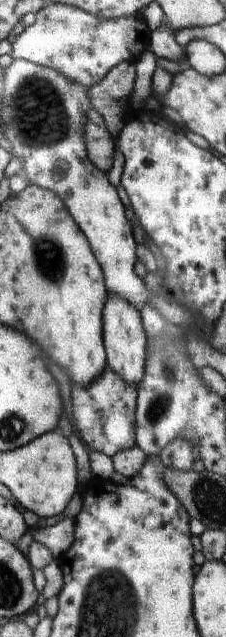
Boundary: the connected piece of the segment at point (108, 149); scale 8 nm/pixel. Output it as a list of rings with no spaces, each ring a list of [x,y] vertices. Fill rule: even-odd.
[[[89,121],[84,125],[84,143],[94,167],[108,173],[114,163],[114,142],[107,128]]]

